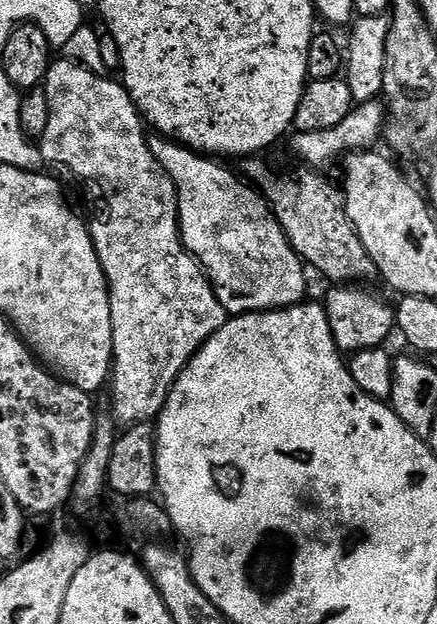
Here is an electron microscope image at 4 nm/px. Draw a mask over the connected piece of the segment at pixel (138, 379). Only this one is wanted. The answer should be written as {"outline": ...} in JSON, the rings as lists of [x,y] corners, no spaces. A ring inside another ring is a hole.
{"outline":[[[60,58],[58,61],[52,62],[45,84],[45,90],[49,97],[49,126],[45,128],[43,138],[39,143],[39,151],[43,155],[44,164],[56,163],[57,166],[64,167],[73,178],[80,179],[87,186],[87,195],[92,199],[89,230],[95,252],[101,261],[101,269],[107,278],[107,292],[111,295],[111,348],[115,354],[113,360],[115,411],[113,410],[113,415],[120,424],[130,425],[158,420],[165,401],[169,397],[177,377],[185,369],[185,365],[203,348],[205,341],[209,341],[209,337],[213,337],[213,333],[217,333],[223,328],[223,324],[227,322],[229,316],[215,295],[214,289],[211,288],[211,280],[208,279],[207,272],[200,267],[198,261],[188,253],[183,245],[183,237],[179,234],[179,195],[175,191],[173,181],[164,171],[162,165],[153,157],[148,136],[146,134],[143,136],[143,131],[145,132],[144,120],[141,118],[139,110],[135,108],[134,101],[129,97],[127,88],[123,86],[122,82],[115,80],[114,83],[111,79],[114,78],[93,73],[69,59]]]}

